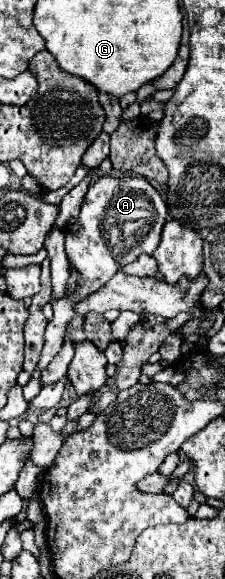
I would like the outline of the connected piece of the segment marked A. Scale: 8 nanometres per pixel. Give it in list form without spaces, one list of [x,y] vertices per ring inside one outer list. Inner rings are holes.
[[[102,176],[96,184],[90,186],[78,220],[66,230],[66,252],[70,268],[80,274],[78,278],[80,286],[76,286],[76,290],[70,296],[58,299],[58,302],[50,300],[54,318],[46,326],[44,350],[38,360],[38,366],[32,372],[30,382],[24,386],[24,398],[28,402],[34,400],[36,394],[42,390],[40,372],[48,368],[52,358],[60,352],[66,326],[76,314],[74,306],[78,304],[78,300],[100,290],[122,266],[134,262],[140,254],[152,254],[156,250],[156,244],[160,242],[164,222],[166,222],[166,204],[162,196],[150,186],[148,180],[140,176],[128,176],[128,178]]]

